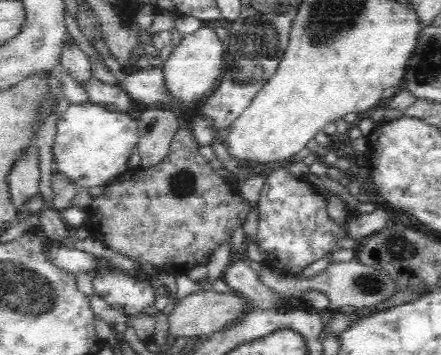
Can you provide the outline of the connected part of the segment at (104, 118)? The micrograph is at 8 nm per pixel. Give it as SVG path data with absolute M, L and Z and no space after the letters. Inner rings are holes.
M85 102L83 105L71 104L58 118L55 140L52 146L54 154L53 168L60 170L68 179L76 184L78 189L87 190L95 186L108 186L128 170L130 155L134 153L139 139L137 120L130 117L129 113L112 111L104 105Z

